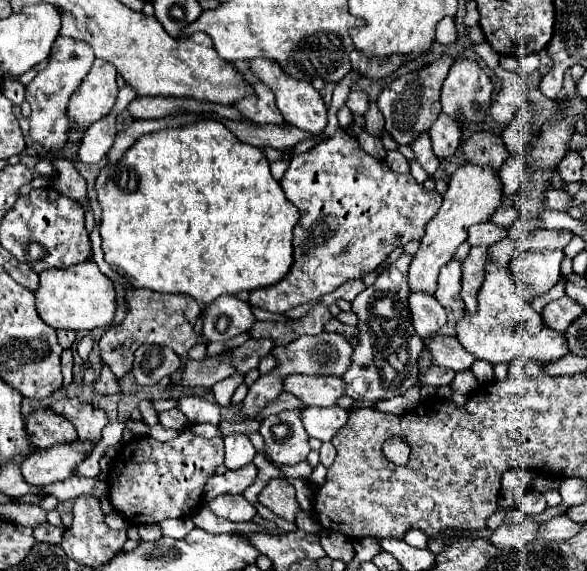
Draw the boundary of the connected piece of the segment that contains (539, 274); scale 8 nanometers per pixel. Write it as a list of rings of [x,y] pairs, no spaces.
[[[535,251],[513,259],[509,269],[513,273],[517,293],[521,293],[525,299],[547,293],[559,281],[563,257],[563,251]]]

